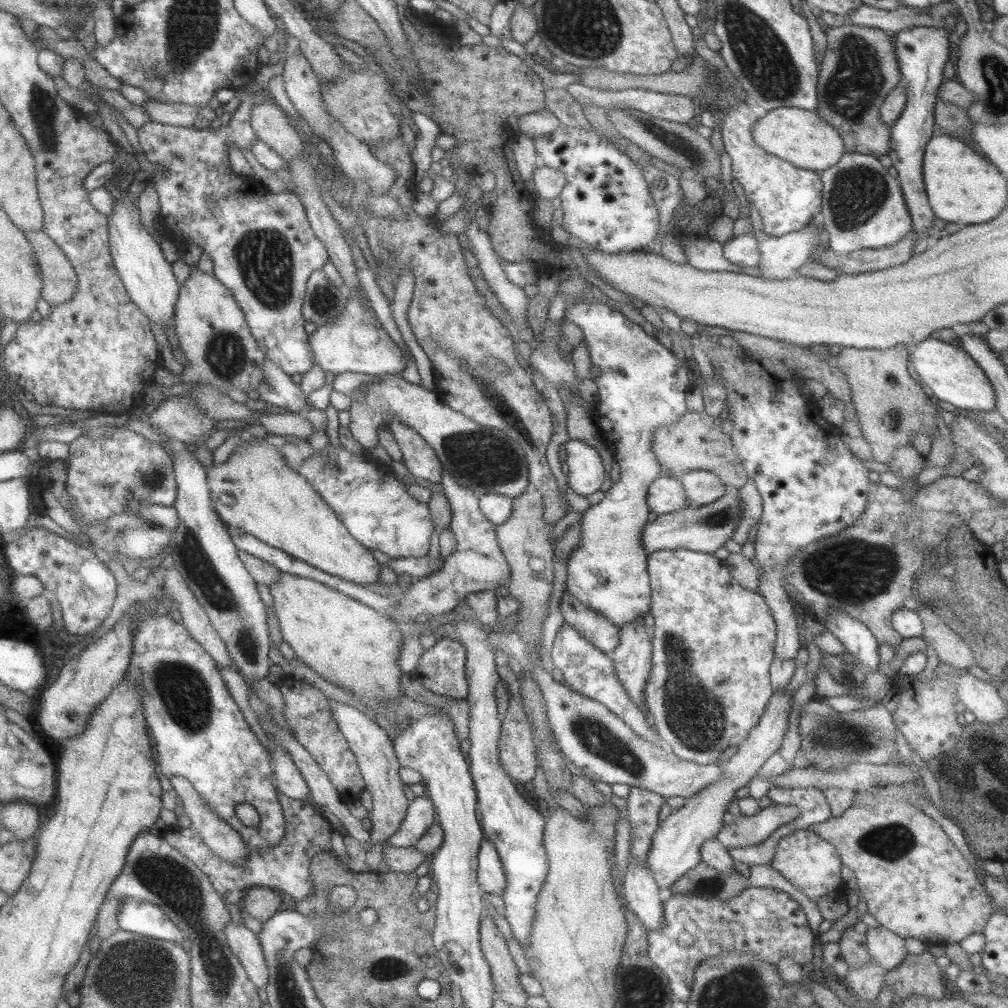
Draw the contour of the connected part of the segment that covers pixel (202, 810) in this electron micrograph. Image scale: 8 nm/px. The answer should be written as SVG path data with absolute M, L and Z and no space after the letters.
M183 776L170 777L170 782L183 802L184 814L192 822L191 831L197 832L208 848L211 848L220 858L240 864L248 852L248 847L242 835L226 824L224 818L216 816L208 810L207 804L193 784Z

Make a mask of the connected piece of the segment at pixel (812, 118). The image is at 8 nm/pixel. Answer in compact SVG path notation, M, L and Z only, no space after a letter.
M791 106L769 110L766 116L755 120L752 136L754 142L768 154L810 171L833 167L845 153L845 144L838 131L815 110Z

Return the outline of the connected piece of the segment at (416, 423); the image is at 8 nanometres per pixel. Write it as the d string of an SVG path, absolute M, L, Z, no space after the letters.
M386 373L380 375L378 381L366 383L363 388L363 395L357 401L352 400L349 413L351 414L351 423L348 427L355 440L360 442L365 451L379 444L377 434L380 426L385 424L389 418L393 418L393 420L397 420L418 432L436 451L443 468L451 472L452 478L460 486L470 489L478 496L486 493L498 493L517 497L530 488L529 463L522 445L506 434L505 431L482 426L461 412L455 411L453 407L442 402L435 391L419 384L410 383L403 379L400 374Z

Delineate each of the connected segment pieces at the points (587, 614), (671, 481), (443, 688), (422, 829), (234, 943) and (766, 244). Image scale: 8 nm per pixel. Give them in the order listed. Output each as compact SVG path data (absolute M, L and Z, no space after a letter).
M567 590L563 593L558 610L561 610L566 623L584 634L596 648L611 655L618 646L619 628L597 610L586 606Z
M662 475L648 489L649 510L658 515L677 511L689 503L680 479Z
M439 636L434 646L423 652L416 674L428 691L450 699L465 699L469 692L465 658L466 648L460 641Z
M417 796L409 802L408 812L401 828L386 842L395 847L412 847L434 825L436 809L431 798Z
M231 920L227 922L224 934L230 948L245 968L249 979L258 988L265 990L268 971L258 935L245 925L235 924Z
M812 226L780 236L756 232L754 229L750 235L756 237L756 241L758 241L760 264L757 268L762 279L780 281L797 275L800 268L809 262L811 252L820 248L820 233L818 233L818 229Z

